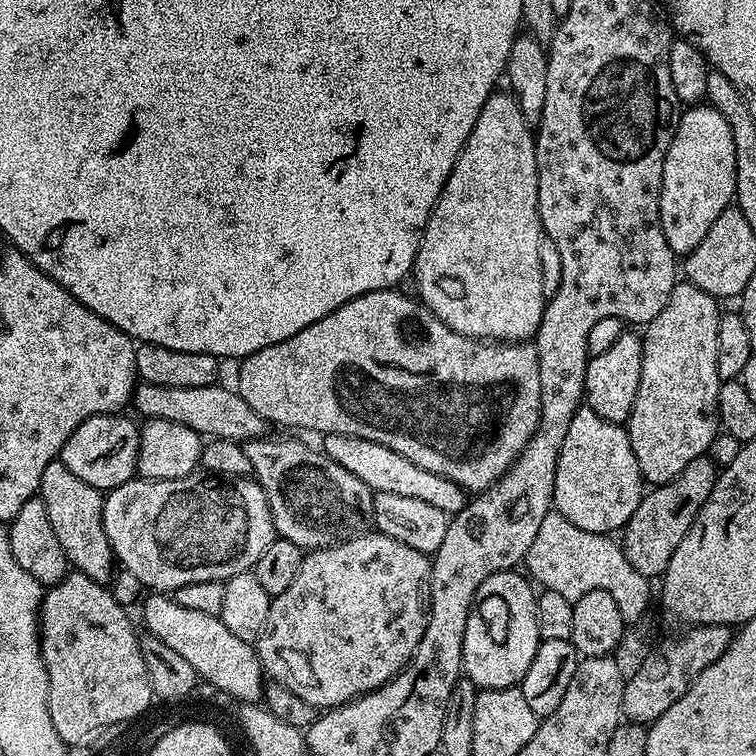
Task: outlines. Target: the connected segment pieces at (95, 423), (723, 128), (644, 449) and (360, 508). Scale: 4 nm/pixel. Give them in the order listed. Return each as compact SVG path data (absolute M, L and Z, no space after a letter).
M128 414L91 416L86 422L82 422L82 426L78 426L78 430L74 430L74 434L70 434L70 438L66 438L66 446L62 446L58 458L64 463L66 470L70 470L70 474L101 490L122 486L137 475L141 425L131 415L124 415Z
M707 102L685 107L676 123L676 133L670 142L670 150L666 150L666 158L662 166L662 186L660 187L660 221L662 234L666 234L666 242L677 257L683 258L706 238L706 230L714 226L714 218L722 214L733 203L736 194L736 159L734 158L734 137L730 134L730 126L726 126L726 118L718 114Z
M678 282L674 290L670 290L666 306L662 306L662 314L658 314L658 318L654 318L643 329L642 378L638 382L638 394L634 398L626 427L634 458L638 458L640 478L645 485L665 484L678 478L678 474L682 474L682 470L686 470L694 458L705 455L711 449L717 438L720 416L716 411L722 381L716 359L718 322L722 308L716 304L719 304L717 297L706 294L706 290L698 290L698 286L687 282Z
M269 434L260 436L257 440L245 440L242 447L246 458L250 458L252 476L256 483L262 486L262 490L268 499L272 521L276 527L276 535L281 540L294 542L294 546L305 550L313 548L328 548L331 544L341 544L349 540L351 536L359 536L369 527L372 520L373 491L350 470L342 470L338 462L334 462L323 451L311 448L300 440L291 440L291 435Z

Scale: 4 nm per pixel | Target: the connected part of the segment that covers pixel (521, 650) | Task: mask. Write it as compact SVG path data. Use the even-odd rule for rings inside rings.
M516 570L495 572L482 582L482 586L478 586L472 604L480 604L480 616L484 616L488 624L480 624L476 616L466 618L462 672L477 689L515 688L526 670L530 670L530 662L534 662L534 654L541 642L536 617L537 593L532 592L529 577L518 573ZM472 620L476 620L476 624L472 624Z

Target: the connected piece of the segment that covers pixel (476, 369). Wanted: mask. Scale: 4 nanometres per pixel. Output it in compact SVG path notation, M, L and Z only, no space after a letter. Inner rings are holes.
M383 288L377 292L367 292L326 314L326 318L318 318L306 330L298 330L294 338L286 338L286 342L274 342L274 346L266 346L266 350L258 350L254 354L243 357L239 361L240 373L236 376L235 387L240 397L247 404L258 410L269 425L281 424L281 429L305 428L308 432L319 434L350 434L358 438L366 438L370 442L378 442L382 446L390 446L390 450L398 450L402 458L410 458L414 466L422 466L422 470L430 470L434 474L442 474L442 478L450 478L459 488L468 494L485 492L494 482L502 479L512 463L522 454L522 450L530 442L530 438L540 427L540 407L542 406L542 386L538 383L538 354L532 342L489 342L476 340L473 336L463 336L450 326L446 326L415 295L404 296L399 290Z

